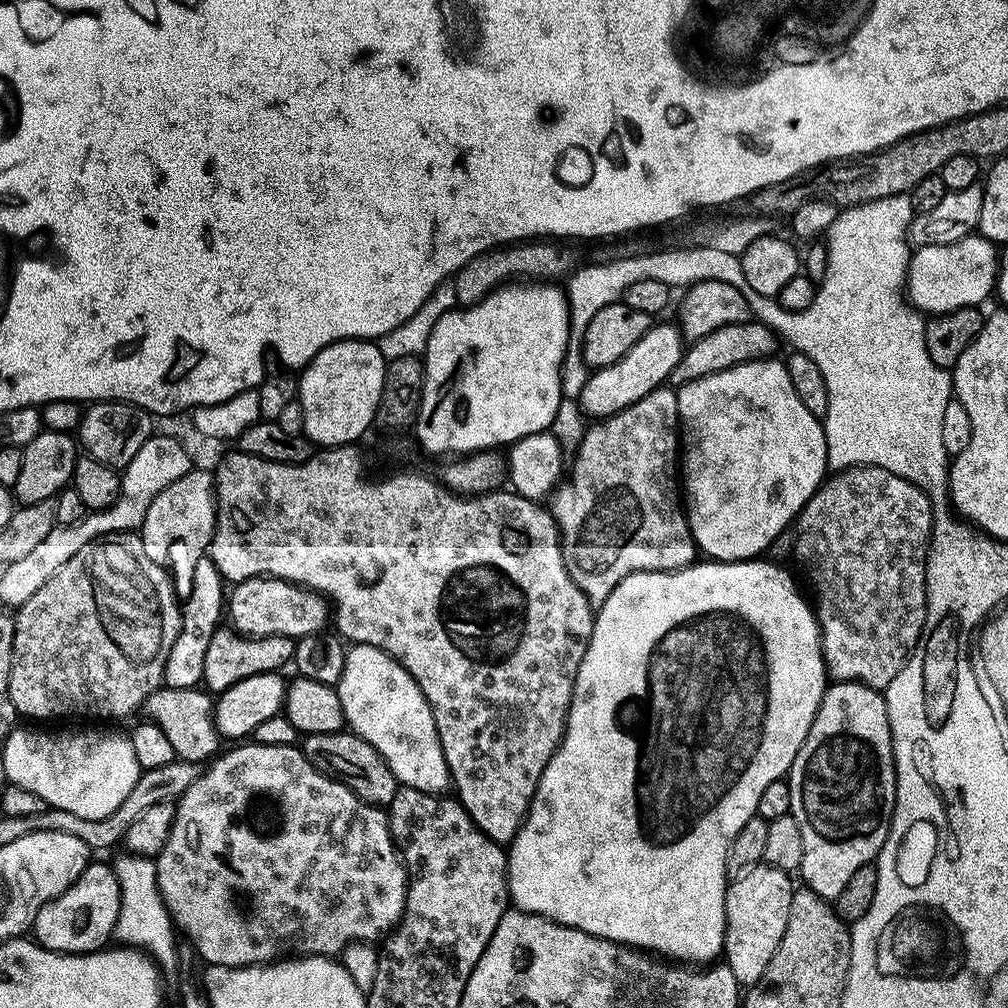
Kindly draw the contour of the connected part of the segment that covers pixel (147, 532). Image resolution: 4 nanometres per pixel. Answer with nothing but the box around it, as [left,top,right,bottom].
[142,470,218,565]

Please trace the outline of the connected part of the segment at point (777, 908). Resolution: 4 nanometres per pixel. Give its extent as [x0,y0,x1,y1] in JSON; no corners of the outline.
[724,866,797,986]

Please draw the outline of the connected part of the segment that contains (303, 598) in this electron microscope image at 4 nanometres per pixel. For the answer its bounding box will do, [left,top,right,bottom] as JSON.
[230,578,330,642]

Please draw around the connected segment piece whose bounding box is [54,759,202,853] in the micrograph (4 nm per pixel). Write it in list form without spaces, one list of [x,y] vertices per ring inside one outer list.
[[[177,759],[175,764],[162,766],[162,770],[144,772],[137,786],[131,791],[130,798],[127,798],[126,802],[122,803],[118,810],[114,811],[114,814],[111,814],[108,818],[102,818],[101,821],[80,818],[76,814],[68,813],[62,809],[55,810],[55,831],[70,834],[74,838],[82,838],[82,842],[86,842],[86,846],[93,853],[108,852],[111,848],[116,847],[119,849],[124,843],[126,830],[130,830],[130,826],[134,826],[134,822],[138,822],[138,818],[142,818],[142,814],[146,814],[146,810],[150,810],[159,804],[179,802],[190,790],[190,786],[194,786],[194,782],[198,782],[201,774],[201,765]]]

